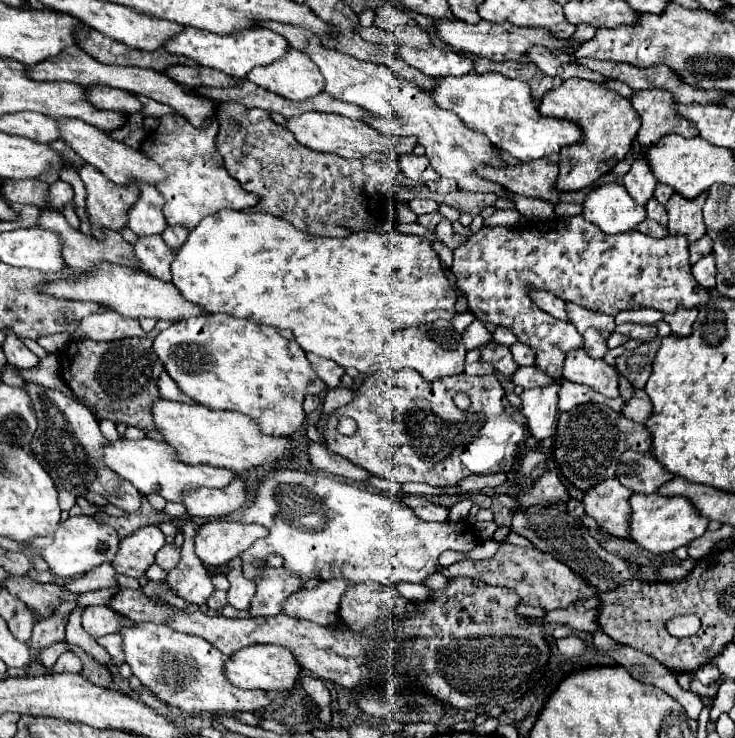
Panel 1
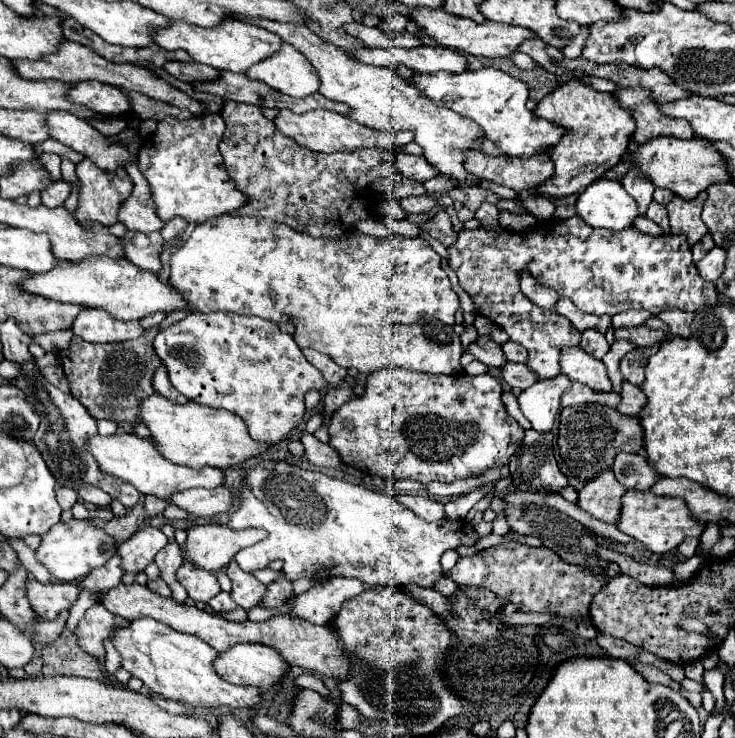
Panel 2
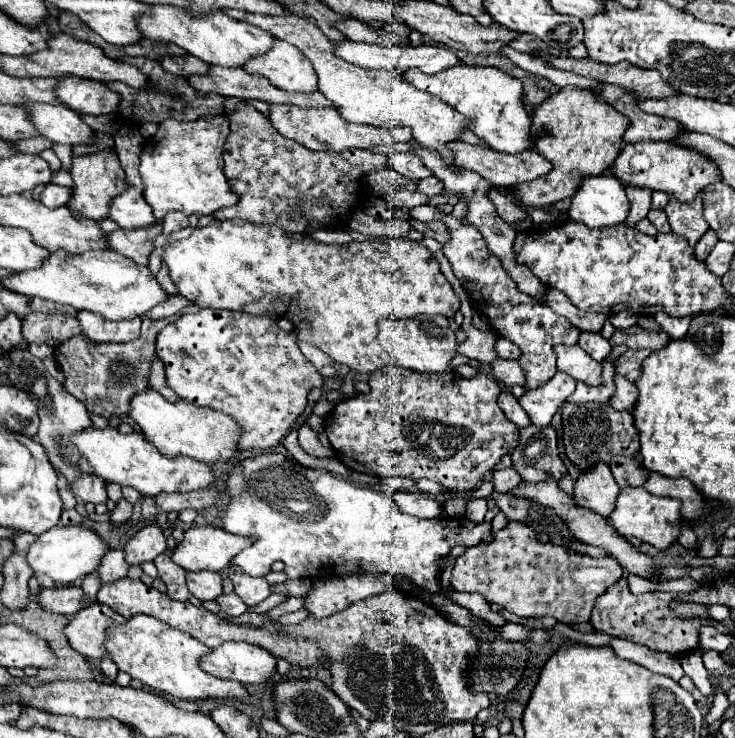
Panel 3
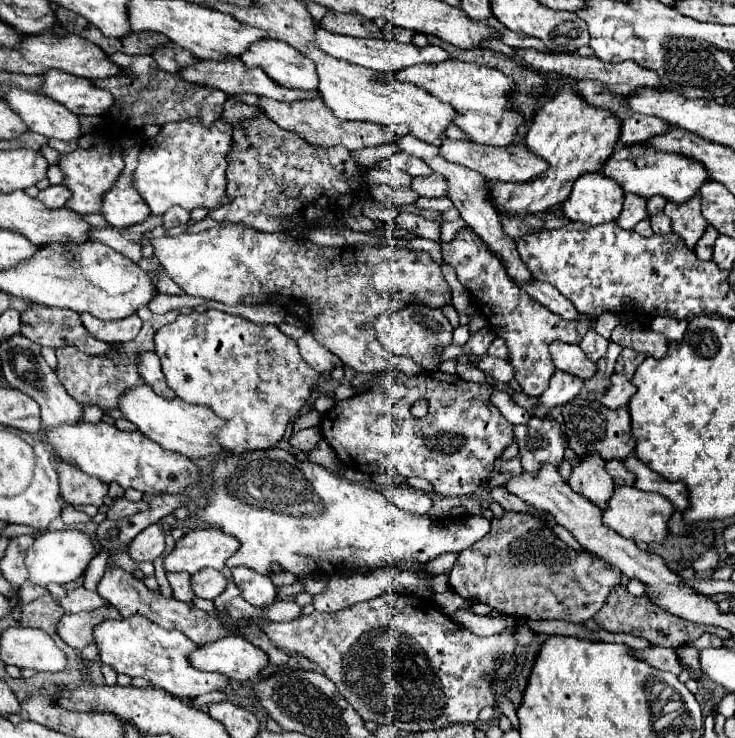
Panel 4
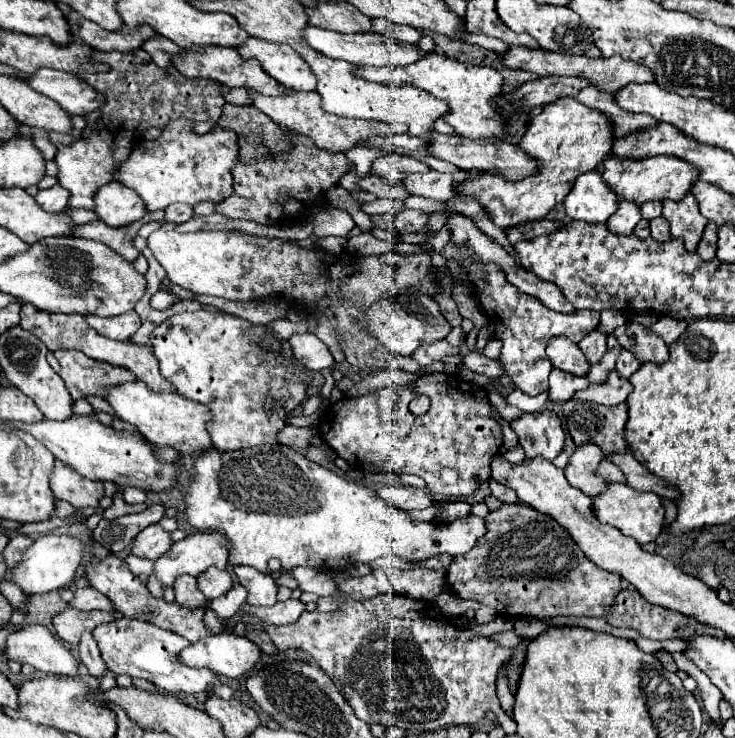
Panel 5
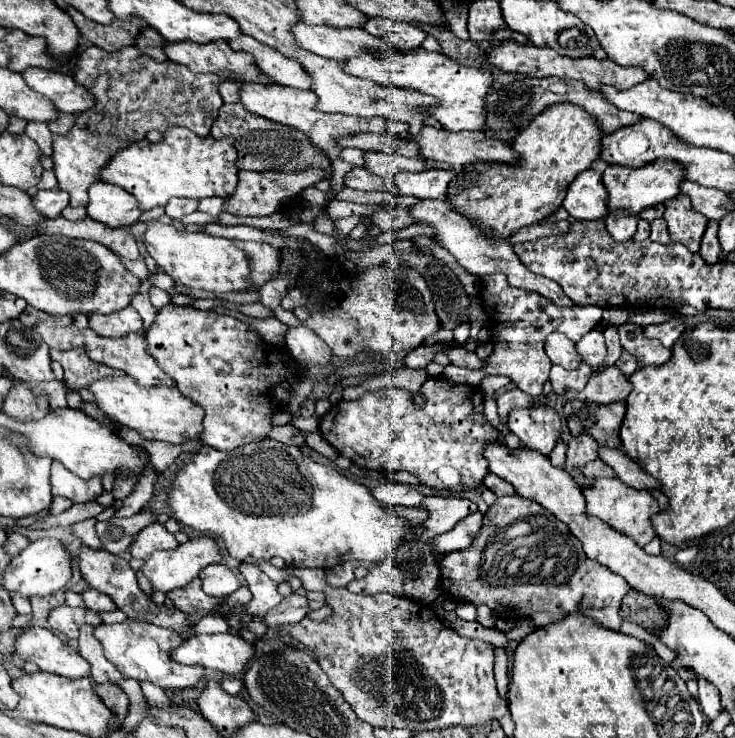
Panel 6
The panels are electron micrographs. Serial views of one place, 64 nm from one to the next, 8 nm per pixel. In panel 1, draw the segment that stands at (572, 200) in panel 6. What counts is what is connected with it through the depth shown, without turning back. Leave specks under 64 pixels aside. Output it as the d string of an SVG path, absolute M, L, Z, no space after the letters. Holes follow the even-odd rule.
M616 182L602 184L586 194L582 216L606 234L634 230L640 220L646 220L644 206L638 206L626 188Z

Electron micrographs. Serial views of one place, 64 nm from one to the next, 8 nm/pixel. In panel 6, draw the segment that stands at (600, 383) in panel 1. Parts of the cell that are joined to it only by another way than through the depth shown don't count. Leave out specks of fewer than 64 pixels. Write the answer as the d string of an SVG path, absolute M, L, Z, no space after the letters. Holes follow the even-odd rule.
M552 332L552 334L546 336L544 350L546 350L548 358L552 360L552 364L558 364L558 366L562 366L566 370L574 370L582 362L576 348L574 348L574 342L568 340L560 332Z

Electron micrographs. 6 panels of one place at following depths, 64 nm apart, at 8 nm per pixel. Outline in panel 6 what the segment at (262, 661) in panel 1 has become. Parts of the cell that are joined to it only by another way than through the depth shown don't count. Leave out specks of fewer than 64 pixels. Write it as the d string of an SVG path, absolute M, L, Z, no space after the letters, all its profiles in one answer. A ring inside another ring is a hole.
M224 632L190 636L170 652L170 658L180 664L198 664L224 674L240 674L252 654L252 644L240 636Z

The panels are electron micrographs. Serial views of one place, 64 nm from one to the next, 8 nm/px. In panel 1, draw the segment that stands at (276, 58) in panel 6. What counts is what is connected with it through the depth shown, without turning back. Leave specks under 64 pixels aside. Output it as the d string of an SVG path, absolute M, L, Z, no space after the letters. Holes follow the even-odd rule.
M288 48L288 52L274 64L252 68L246 78L274 94L296 102L324 90L324 76L320 70L306 54L294 48Z

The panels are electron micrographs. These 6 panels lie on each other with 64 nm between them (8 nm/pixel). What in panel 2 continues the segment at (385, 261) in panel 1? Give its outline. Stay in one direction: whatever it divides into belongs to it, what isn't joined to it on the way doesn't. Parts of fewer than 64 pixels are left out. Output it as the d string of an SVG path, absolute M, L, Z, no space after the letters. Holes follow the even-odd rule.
M224 214L198 224L170 256L170 268L172 288L180 292L194 310L226 310L244 316L260 316L278 324L294 324L294 338L300 348L314 348L330 356L336 364L356 368L364 374L382 368L398 368L388 364L382 346L386 330L392 324L412 324L420 318L436 318L452 326L454 314L460 308L460 300L440 268L440 256L422 238L374 238L352 232L348 238L324 240L300 234L272 220Z

